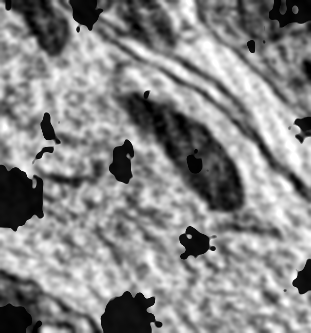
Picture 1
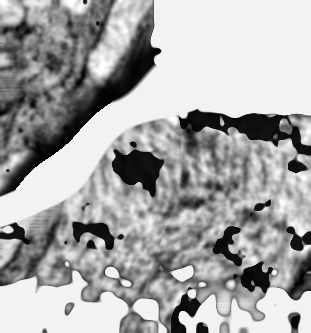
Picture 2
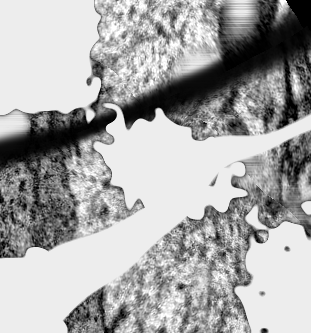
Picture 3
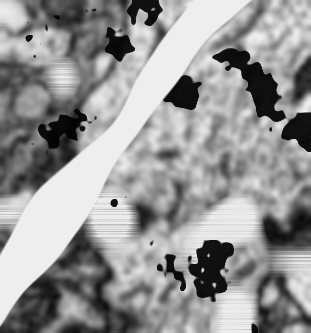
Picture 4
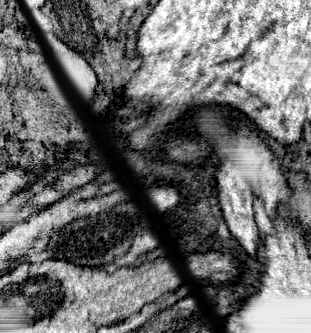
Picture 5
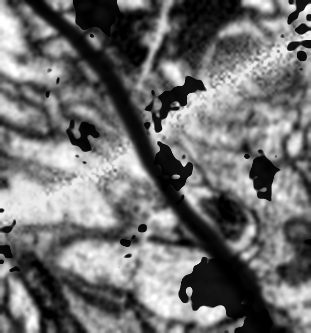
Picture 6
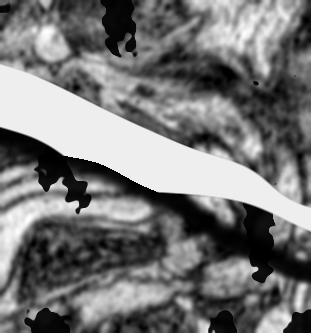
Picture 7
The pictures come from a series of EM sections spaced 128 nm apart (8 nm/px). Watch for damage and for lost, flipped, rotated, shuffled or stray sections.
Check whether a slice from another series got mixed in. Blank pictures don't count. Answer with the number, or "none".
6

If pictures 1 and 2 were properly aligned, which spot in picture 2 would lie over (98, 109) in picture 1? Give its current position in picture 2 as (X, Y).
(103, 262)

